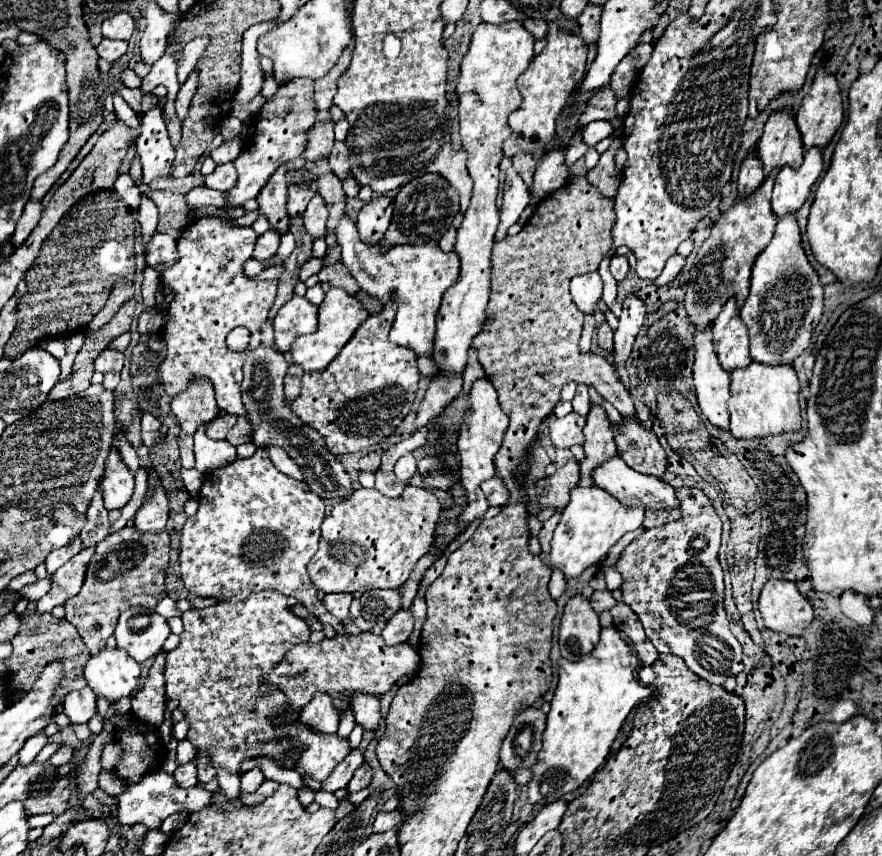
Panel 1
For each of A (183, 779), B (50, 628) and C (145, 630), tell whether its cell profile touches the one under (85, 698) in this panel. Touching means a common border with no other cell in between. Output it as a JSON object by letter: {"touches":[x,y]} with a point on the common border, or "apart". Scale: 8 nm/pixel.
{"A":"apart","B":{"touches":[70,691]},"C":"apart"}

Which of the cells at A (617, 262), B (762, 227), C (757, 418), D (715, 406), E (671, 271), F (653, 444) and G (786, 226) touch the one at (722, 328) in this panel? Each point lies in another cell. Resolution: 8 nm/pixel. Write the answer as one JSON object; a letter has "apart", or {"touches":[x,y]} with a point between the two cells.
{"A":"apart","B":{"touches":[724,304]},"C":{"touches":[741,367]},"D":{"touches":[715,350]},"E":"apart","F":"apart","G":{"touches":[747,331]}}

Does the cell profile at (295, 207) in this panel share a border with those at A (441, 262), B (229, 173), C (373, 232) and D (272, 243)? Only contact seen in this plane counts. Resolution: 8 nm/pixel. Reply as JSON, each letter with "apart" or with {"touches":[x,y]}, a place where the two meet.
{"A":{"touches":[315,184]},"B":"apart","C":"apart","D":"apart"}

